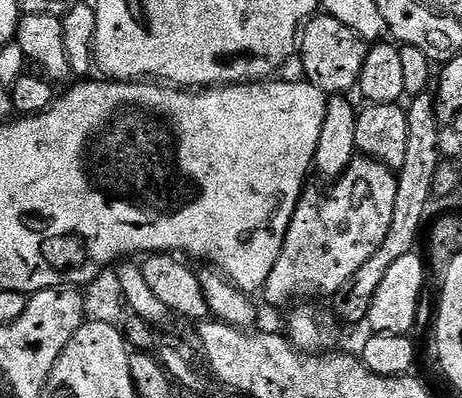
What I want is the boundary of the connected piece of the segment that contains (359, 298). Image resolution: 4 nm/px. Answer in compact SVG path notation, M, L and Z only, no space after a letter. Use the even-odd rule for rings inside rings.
M432 91L424 92L412 97L408 101L405 113L407 114L407 155L403 166L397 172L397 189L395 190L395 214L391 218L391 226L387 230L387 238L383 238L383 246L359 266L359 270L347 282L343 282L341 291L336 293L332 301L332 315L342 325L362 324L369 319L371 302L375 302L375 294L383 283L387 270L391 270L394 262L399 262L407 254L411 254L418 247L417 239L422 239L423 229L426 227L425 215L429 212L429 203L435 200L433 183L435 174L439 174L443 157L441 157L441 131L443 125L437 119L435 110L436 95ZM421 227L422 232L421 232ZM337 316L338 317L337 317ZM341 320L342 321L341 321Z

